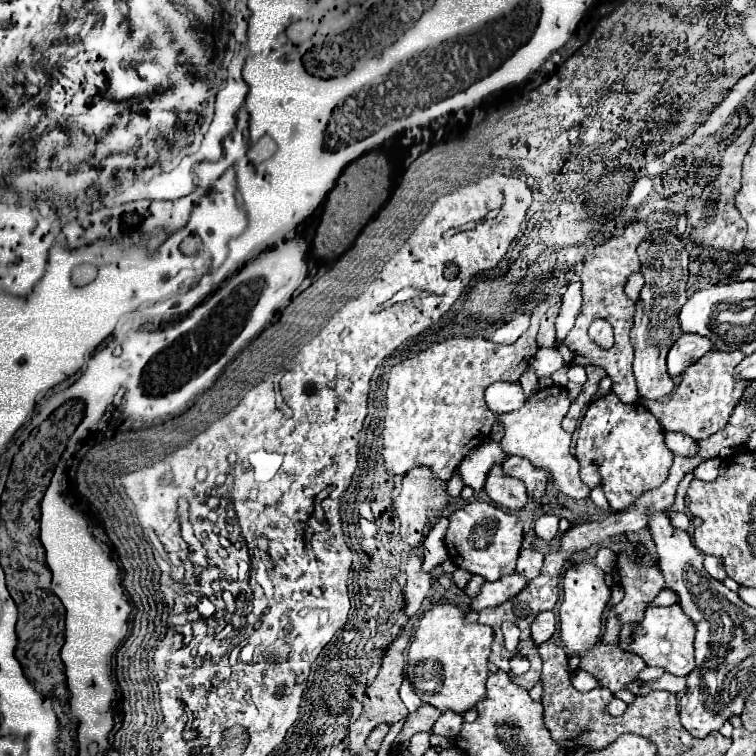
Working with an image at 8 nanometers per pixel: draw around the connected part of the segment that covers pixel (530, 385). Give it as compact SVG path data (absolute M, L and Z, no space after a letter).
M528 366L526 372L522 374L522 378L520 378L520 386L522 386L522 390L524 390L526 400L538 390L538 376L534 374L534 368L532 368L532 366Z

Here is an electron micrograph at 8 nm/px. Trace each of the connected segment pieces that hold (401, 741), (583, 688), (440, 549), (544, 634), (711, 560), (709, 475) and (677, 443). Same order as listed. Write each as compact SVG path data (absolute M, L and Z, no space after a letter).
M422 704L416 712L408 714L404 726L402 726L402 732L396 736L396 746L398 748L404 748L408 746L408 740L416 734L416 732L430 732L434 722L438 720L440 712L434 708L434 706L428 706L428 704Z
M574 670L572 684L574 684L580 692L588 692L588 690L592 690L592 688L598 686L598 680L596 680L592 674L584 672L584 670Z
M440 516L438 524L428 532L424 540L424 572L448 560L448 550L444 544L446 530L448 530L448 516Z
M542 612L532 622L532 640L536 646L548 642L554 632L556 632L556 618L552 612Z
M704 556L704 568L706 568L706 572L708 572L712 578L716 578L716 580L724 580L724 578L726 578L726 570L724 570L720 558Z
M712 458L712 460L702 462L694 470L694 478L698 478L698 480L714 480L718 476L718 466L720 466L720 458Z
M666 432L666 446L672 450L672 452L678 452L678 454L690 454L694 456L698 452L698 446L696 446L696 440L692 440L690 436L686 434L680 434L680 432Z

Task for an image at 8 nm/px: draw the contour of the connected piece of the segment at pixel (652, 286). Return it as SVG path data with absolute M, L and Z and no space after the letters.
M654 234L654 238L646 238L646 242L642 242L642 246L638 248L638 258L642 258L642 276L646 282L636 302L630 340L636 350L634 376L636 376L638 394L646 400L664 400L674 390L674 382L666 372L666 354L682 334L678 312L688 300L686 298L688 252L682 242L678 240L674 242L674 238L668 240L668 236L672 234Z

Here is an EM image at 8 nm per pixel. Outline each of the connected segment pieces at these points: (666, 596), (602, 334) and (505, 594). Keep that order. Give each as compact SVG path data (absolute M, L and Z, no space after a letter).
M666 588L666 590L662 590L662 592L656 596L656 600L654 600L652 604L648 604L648 608L657 606L670 606L670 604L676 604L676 602L678 602L678 594L676 594L674 590Z
M594 320L590 326L590 340L596 342L602 348L612 348L614 338L612 338L612 326L608 320Z
M510 574L496 582L486 582L480 588L480 592L474 598L470 598L470 608L472 612L480 612L490 606L500 606L508 598L516 596L524 586L526 586L526 578L520 574Z

